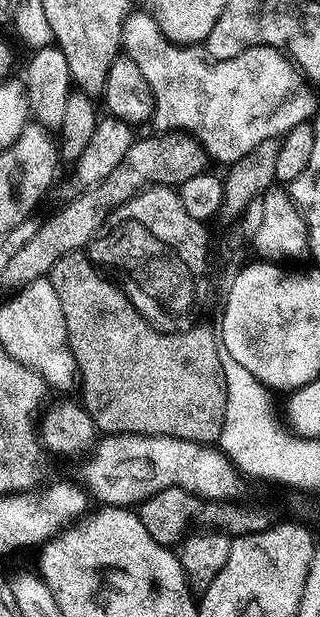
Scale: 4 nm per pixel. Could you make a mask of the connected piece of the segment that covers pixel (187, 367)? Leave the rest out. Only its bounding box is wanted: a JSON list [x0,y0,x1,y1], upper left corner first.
[49,251,226,445]

